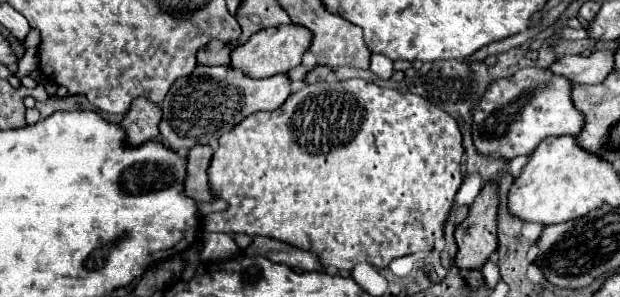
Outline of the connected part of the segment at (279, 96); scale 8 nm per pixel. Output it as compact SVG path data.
M196 66L192 76L188 78L176 80L176 84L168 90L168 96L160 104L164 110L160 136L174 152L180 154L196 144L216 146L218 138L224 132L230 132L246 116L260 110L276 110L292 94L290 78L286 74L256 80L232 66Z

